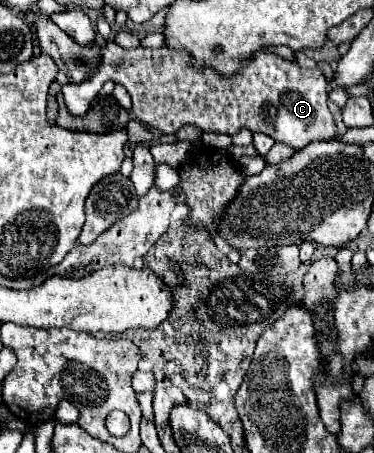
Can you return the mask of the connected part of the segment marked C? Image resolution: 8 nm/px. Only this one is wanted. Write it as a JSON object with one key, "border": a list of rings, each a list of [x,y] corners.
{"border":[[[108,42],[108,46],[102,50],[102,62],[98,66],[98,72],[82,82],[82,84],[66,84],[62,86],[64,102],[70,114],[82,116],[90,108],[94,96],[100,92],[104,80],[114,80],[116,84],[122,84],[130,96],[132,96],[132,112],[134,116],[150,126],[160,130],[162,134],[174,134],[184,124],[194,124],[202,128],[204,132],[216,132],[216,134],[236,134],[240,128],[250,128],[252,132],[262,132],[274,138],[276,142],[282,142],[294,150],[302,150],[310,142],[318,140],[334,140],[338,136],[336,122],[332,112],[328,110],[328,82],[324,74],[318,68],[300,68],[294,62],[288,62],[276,54],[258,52],[254,58],[246,58],[242,62],[242,68],[230,76],[220,74],[218,70],[212,70],[210,64],[204,64],[202,68],[194,66],[194,56],[188,50],[174,50],[174,48],[122,48],[116,42]]]}

